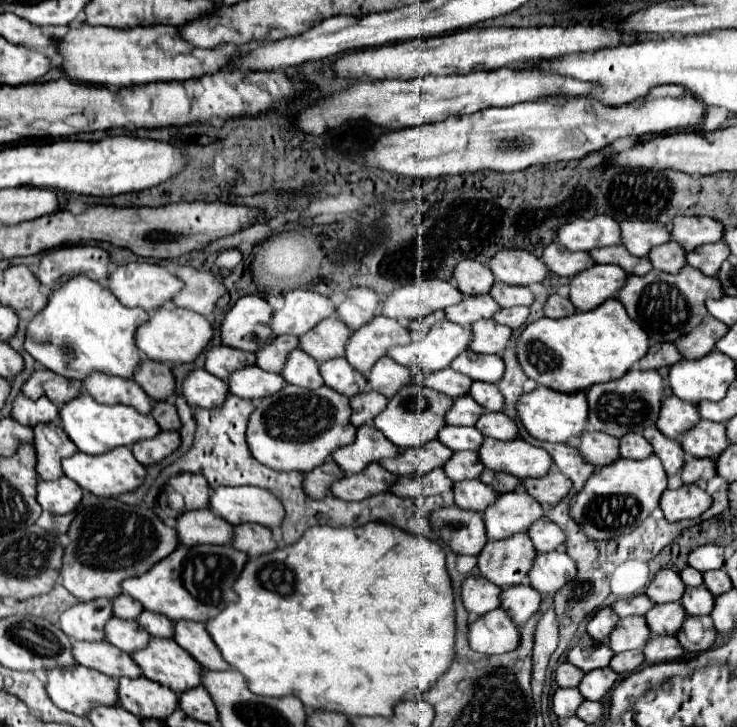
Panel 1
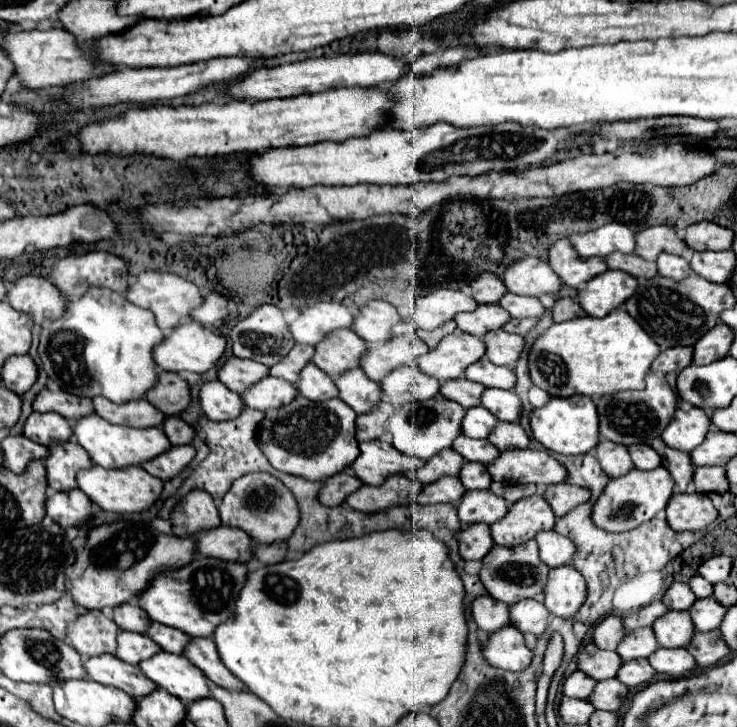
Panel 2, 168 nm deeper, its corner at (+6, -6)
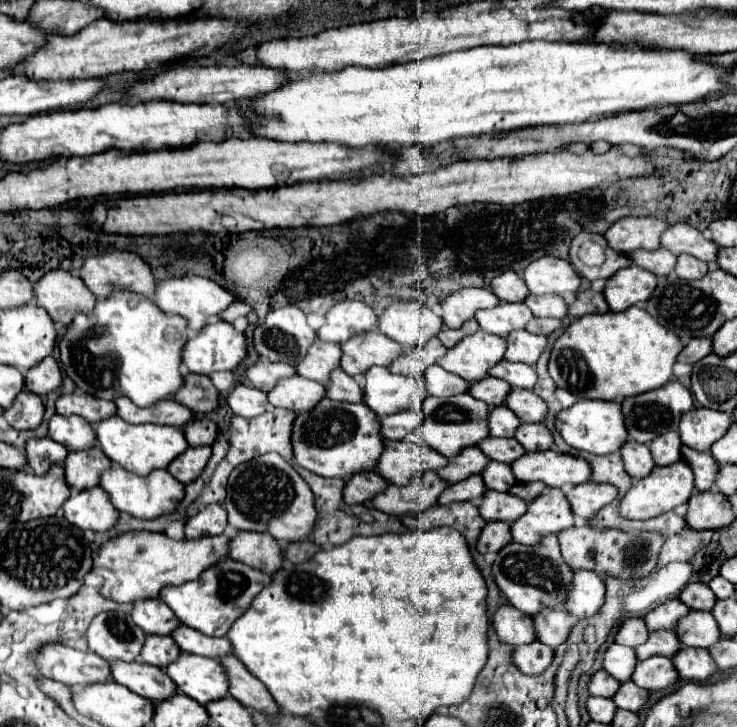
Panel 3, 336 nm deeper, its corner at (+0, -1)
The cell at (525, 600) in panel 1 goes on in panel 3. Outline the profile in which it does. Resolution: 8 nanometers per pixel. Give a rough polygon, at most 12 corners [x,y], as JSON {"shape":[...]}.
{"shape":[[545,608],[533,618],[537,640],[555,648],[573,626],[565,608]]}

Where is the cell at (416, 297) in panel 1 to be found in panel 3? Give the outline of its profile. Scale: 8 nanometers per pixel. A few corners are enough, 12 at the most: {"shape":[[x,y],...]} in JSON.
{"shape":[[461,288],[441,302],[447,328],[479,308],[497,306],[487,288]]}

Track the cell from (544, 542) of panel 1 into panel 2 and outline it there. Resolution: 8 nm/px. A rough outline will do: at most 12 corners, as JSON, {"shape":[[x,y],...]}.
{"shape":[[557,531],[535,535],[549,567],[569,565],[575,543]]}

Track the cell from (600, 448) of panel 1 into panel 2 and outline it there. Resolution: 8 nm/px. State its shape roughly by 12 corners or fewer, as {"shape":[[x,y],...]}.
{"shape":[[603,439],[595,455],[609,477],[635,465],[627,447]]}

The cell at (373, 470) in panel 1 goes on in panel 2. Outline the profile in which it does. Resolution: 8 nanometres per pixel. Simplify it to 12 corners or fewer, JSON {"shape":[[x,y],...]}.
{"shape":[[391,475],[363,485],[347,505],[363,513],[413,503],[423,483]]}

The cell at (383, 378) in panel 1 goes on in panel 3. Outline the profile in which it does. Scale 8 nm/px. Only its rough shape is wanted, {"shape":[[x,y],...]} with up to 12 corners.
{"shape":[[433,364],[425,370],[429,396],[467,392],[469,382]]}

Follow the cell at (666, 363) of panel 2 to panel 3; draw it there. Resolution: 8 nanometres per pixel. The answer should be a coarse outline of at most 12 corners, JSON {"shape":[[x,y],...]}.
{"shape":[[691,340],[683,346],[677,362],[695,364],[711,352],[711,340]]}

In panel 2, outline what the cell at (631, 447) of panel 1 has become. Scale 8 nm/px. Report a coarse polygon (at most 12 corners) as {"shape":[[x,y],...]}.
{"shape":[[631,445],[629,453],[637,469],[661,465],[651,445]]}

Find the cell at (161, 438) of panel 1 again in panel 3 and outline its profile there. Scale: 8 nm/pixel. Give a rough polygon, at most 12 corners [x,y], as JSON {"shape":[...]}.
{"shape":[[209,446],[187,448],[169,466],[181,484],[195,480],[211,456]]}

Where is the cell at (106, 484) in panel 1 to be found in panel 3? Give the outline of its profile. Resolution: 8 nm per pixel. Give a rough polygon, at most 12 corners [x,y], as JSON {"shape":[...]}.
{"shape":[[113,464],[99,486],[137,518],[173,512],[183,484],[167,470],[139,476]]}

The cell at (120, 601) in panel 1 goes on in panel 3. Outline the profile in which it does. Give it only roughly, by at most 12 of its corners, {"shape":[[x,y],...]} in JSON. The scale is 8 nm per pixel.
{"shape":[[159,598],[137,600],[131,618],[145,634],[179,626]]}

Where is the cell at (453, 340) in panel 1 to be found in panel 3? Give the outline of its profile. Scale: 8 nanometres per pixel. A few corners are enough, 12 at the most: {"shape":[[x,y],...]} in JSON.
{"shape":[[477,330],[437,364],[477,382],[503,360],[505,338]]}

